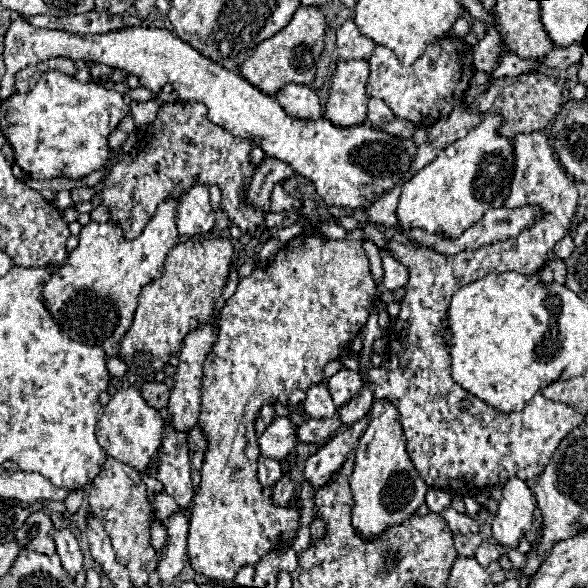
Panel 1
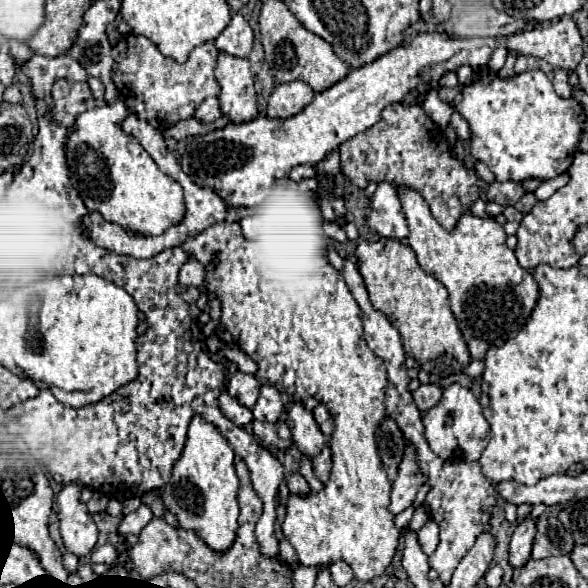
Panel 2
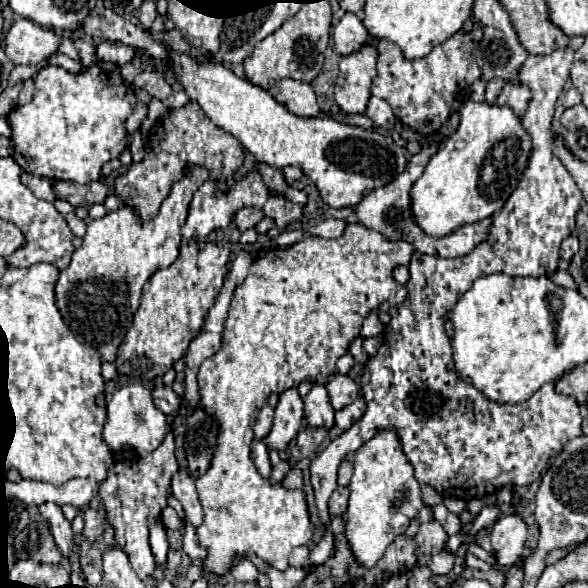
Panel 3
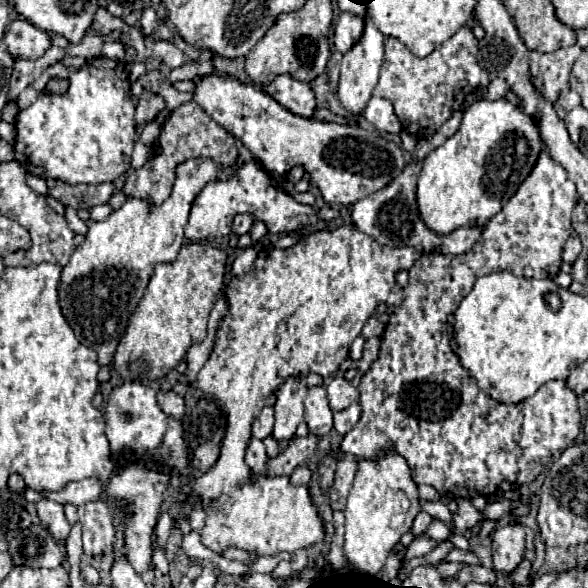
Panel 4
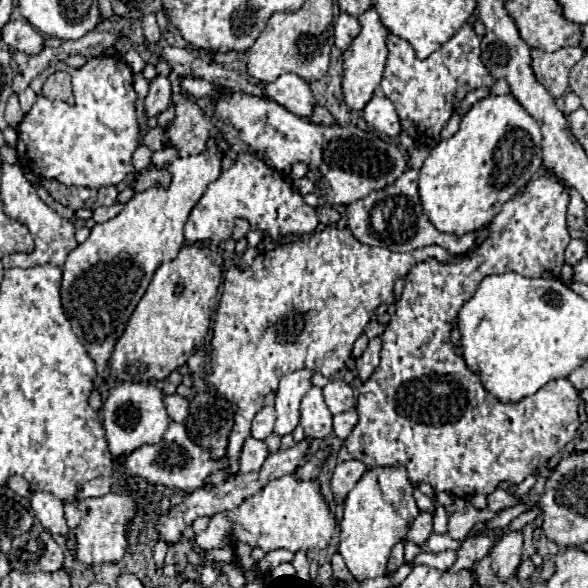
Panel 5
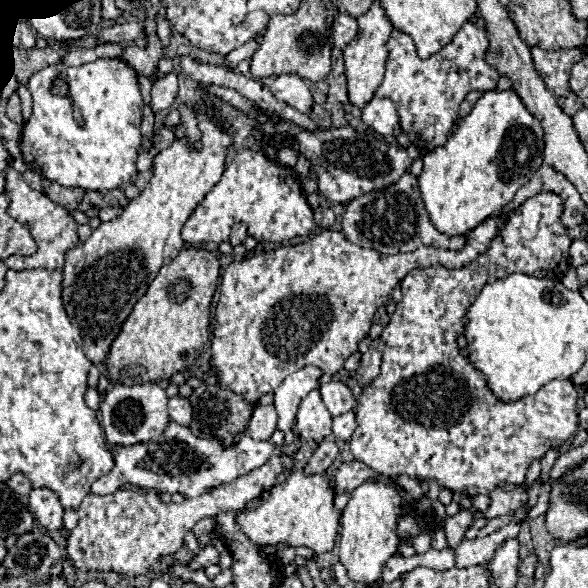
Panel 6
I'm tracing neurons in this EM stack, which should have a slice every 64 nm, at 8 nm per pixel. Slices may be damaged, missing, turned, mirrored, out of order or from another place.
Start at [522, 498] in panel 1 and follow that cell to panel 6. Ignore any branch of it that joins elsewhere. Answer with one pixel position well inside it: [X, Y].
[505, 566]

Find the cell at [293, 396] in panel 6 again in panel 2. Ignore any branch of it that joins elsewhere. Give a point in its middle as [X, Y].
[306, 437]

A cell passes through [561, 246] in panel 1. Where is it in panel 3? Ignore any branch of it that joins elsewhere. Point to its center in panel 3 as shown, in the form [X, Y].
[570, 246]

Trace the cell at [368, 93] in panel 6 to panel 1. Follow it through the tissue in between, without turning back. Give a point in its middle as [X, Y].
[347, 105]

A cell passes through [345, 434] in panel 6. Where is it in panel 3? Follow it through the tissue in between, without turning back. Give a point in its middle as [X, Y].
[352, 414]

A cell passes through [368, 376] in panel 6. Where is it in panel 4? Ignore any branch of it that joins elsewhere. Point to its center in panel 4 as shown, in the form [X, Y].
[373, 345]

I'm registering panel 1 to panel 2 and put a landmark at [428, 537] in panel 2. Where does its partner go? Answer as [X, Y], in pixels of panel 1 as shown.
[159, 537]

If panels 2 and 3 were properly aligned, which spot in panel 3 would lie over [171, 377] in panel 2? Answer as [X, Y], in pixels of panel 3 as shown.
[416, 377]

